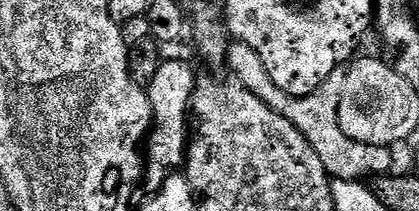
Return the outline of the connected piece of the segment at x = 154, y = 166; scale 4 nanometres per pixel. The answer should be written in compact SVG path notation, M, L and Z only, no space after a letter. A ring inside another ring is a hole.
M165 59L164 61L161 61L161 64L159 66L159 70L156 76L154 76L154 80L151 81L151 84L146 88L148 92L148 99L150 99L152 104L152 110L153 110L153 129L149 133L149 137L146 142L146 167L145 167L145 173L144 177L142 179L142 188L145 189L147 192L147 195L153 195L157 194L159 189L164 184L165 180L176 171L179 171L187 161L187 149L188 149L188 143L190 141L190 115L191 115L191 104L192 104L192 98L193 98L193 92L196 90L196 80L197 80L197 73L194 72L192 66L190 63L184 61L184 60L168 60Z

